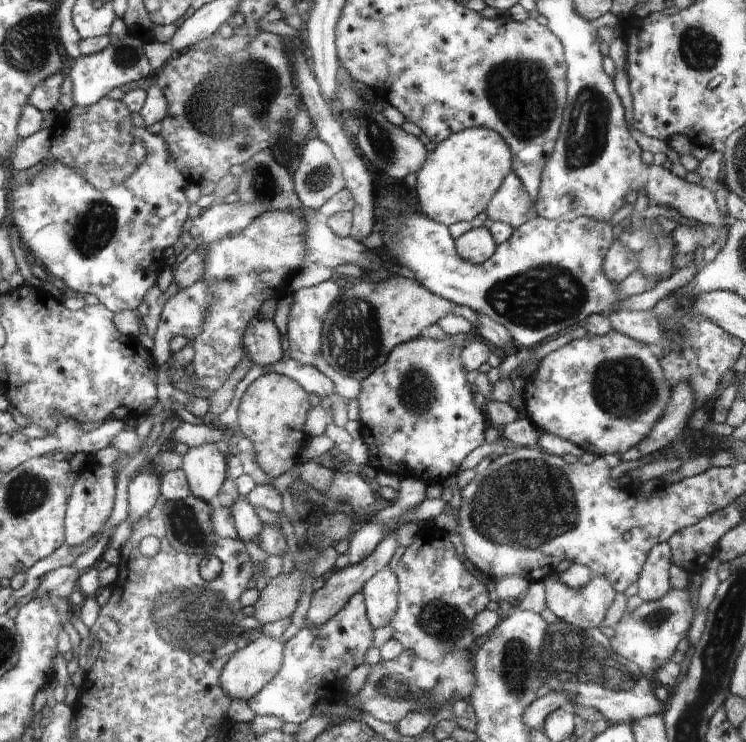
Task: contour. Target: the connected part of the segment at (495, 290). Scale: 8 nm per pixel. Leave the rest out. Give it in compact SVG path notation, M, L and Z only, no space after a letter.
M374 187L374 192L376 194L375 206L377 208L376 230L379 230L385 236L384 248L386 248L387 253L394 257L398 264L406 266L411 270L416 275L416 278L420 280L420 284L430 292L433 292L440 296L440 298L445 298L454 304L468 306L468 308L474 310L478 315L490 317L495 323L500 323L502 326L505 326L510 333L511 340L516 349L523 349L532 346L532 344L538 344L538 342L542 342L542 340L546 340L546 338L550 338L550 336L554 336L554 334L558 334L558 332L562 332L562 330L570 331L572 329L571 326L580 326L590 315L610 313L613 308L616 309L619 306L619 303L623 301L623 298L626 298L617 291L618 283L609 279L604 274L603 270L604 257L607 255L607 250L614 242L614 238L612 237L613 225L608 221L604 222L588 217L575 218L570 222L557 221L556 219L550 220L539 217L533 212L524 224L521 224L517 229L513 230L512 236L510 236L506 242L503 242L496 247L494 254L488 258L486 262L474 264L460 258L455 247L455 239L448 232L447 226L444 226L435 220L428 219L424 213L420 214L414 212L402 201L401 197L396 200L392 194L386 194L386 192L384 192L384 196L382 196L382 194L378 192L377 187Z

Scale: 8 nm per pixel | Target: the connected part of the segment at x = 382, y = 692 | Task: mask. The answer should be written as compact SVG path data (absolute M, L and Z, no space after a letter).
M412 650L402 652L402 656L391 661L371 664L371 672L363 688L359 690L356 698L360 700L359 709L382 722L395 723L412 713L422 713L434 716L440 711L449 711L457 700L469 700L469 696L475 686L475 674L473 670L473 656L470 650L452 651L438 661L418 660L413 656Z

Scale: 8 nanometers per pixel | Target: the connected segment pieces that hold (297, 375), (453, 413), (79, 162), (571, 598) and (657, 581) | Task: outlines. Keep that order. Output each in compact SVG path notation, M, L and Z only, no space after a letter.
M291 358L280 360L272 367L274 372L283 374L298 382L302 388L307 390L308 394L317 394L321 397L332 394L335 397L332 381L312 365L300 364Z
M420 336L418 338L409 340L408 342L396 345L387 356L385 363L382 366L376 368L370 376L361 380L361 390L357 397L357 403L359 404L358 421L360 423L361 439L366 448L368 448L368 464L372 466L377 472L386 472L395 474L398 478L416 478L423 480L428 485L441 484L445 478L452 476L452 474L458 474L460 462L478 446L484 444L484 431L489 427L486 421L489 419L485 415L485 411L474 405L474 399L472 399L473 387L468 383L466 379L467 370L464 368L464 361L460 358L460 352L464 345L460 343L456 344L450 337L444 340L434 340L430 337Z
M108 97L87 107L73 105L52 126L50 157L72 166L72 170L80 170L98 190L108 190L114 182L124 182L147 155L144 143L133 133L135 126L130 113L124 101Z
M592 574L589 583L584 588L573 589L566 586L556 576L546 577L542 580L545 586L545 605L548 610L565 620L568 624L583 628L593 629L601 626L606 611L613 604L614 597L617 595L615 588L604 576Z
M667 542L658 543L650 549L636 582L638 595L644 602L658 600L671 589L668 575L671 565L671 548Z

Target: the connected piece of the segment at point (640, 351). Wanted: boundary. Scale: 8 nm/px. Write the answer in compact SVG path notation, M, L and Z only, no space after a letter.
M612 330L604 336L587 333L541 360L520 392L526 416L542 431L573 442L584 453L590 452L596 457L622 455L642 442L665 415L671 401L673 386L665 377L657 352L618 331Z

